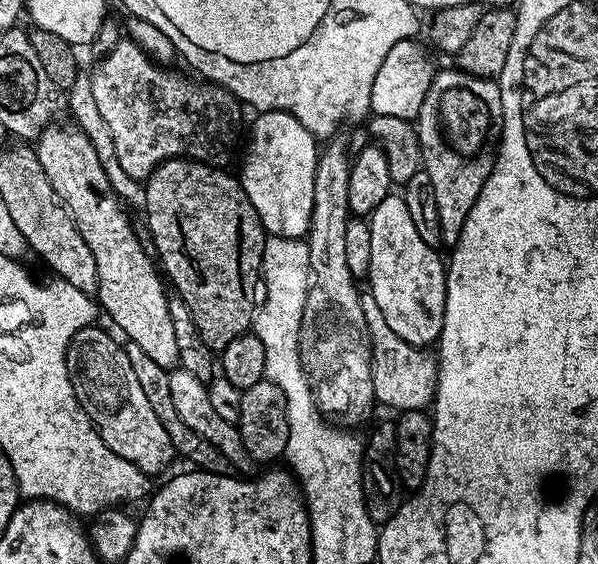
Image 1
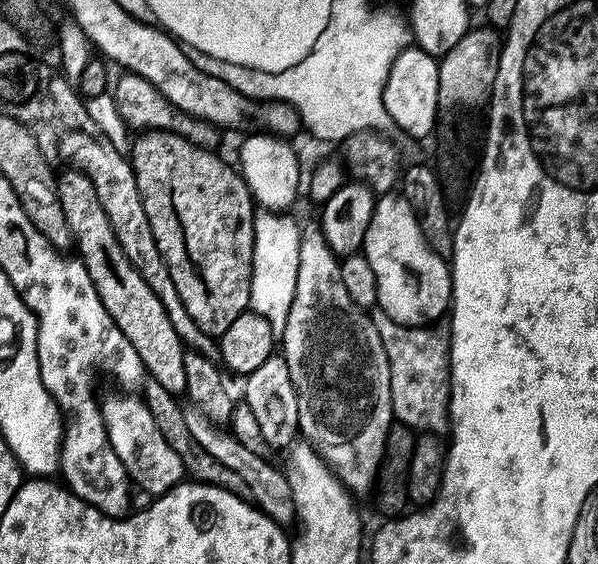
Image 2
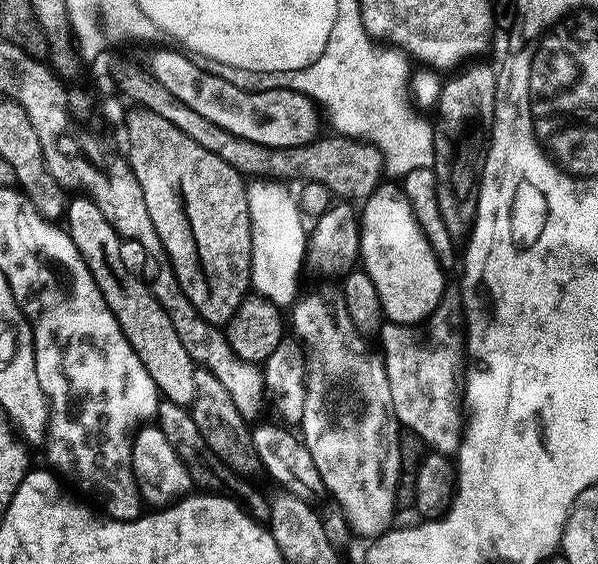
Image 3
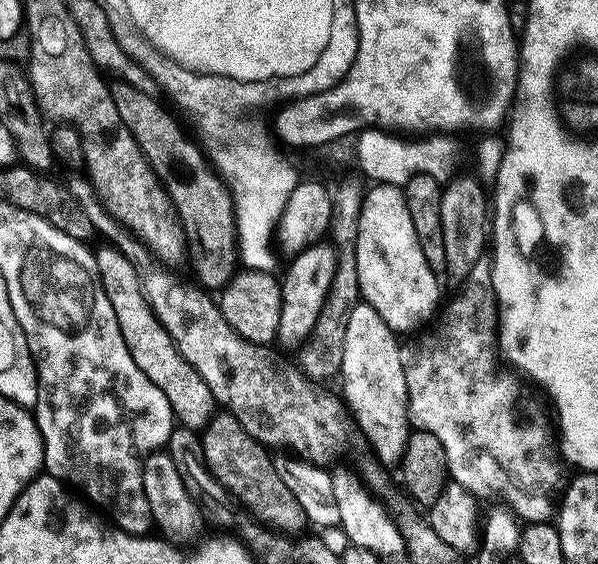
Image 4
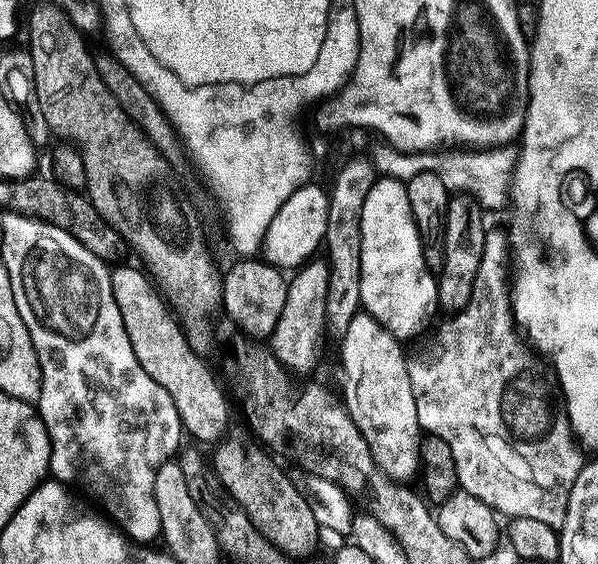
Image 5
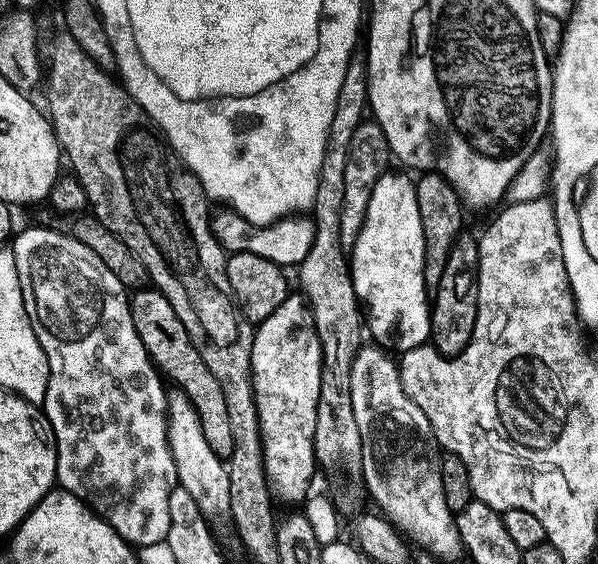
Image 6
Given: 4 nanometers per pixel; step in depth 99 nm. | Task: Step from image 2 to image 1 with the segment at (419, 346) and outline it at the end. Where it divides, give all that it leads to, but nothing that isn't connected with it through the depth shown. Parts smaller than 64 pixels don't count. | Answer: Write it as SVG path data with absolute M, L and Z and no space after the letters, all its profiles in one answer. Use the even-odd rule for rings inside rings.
M361 291L360 306L368 324L372 350L373 397L388 408L396 408L397 413L427 409L436 395L437 357L428 353L431 351L415 348L410 342L398 338L398 334L386 326L386 318L382 318L382 310L378 310L378 302L374 302L371 291Z

